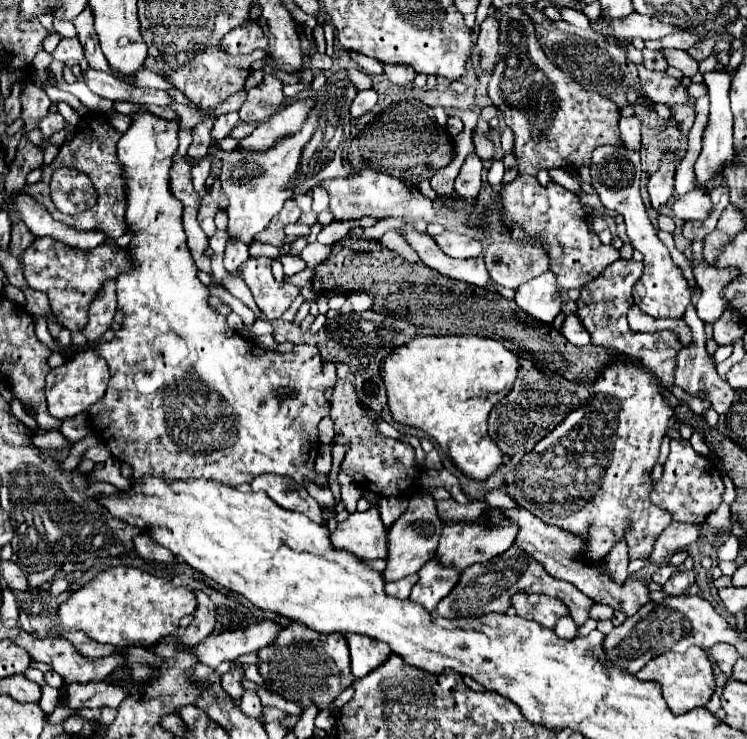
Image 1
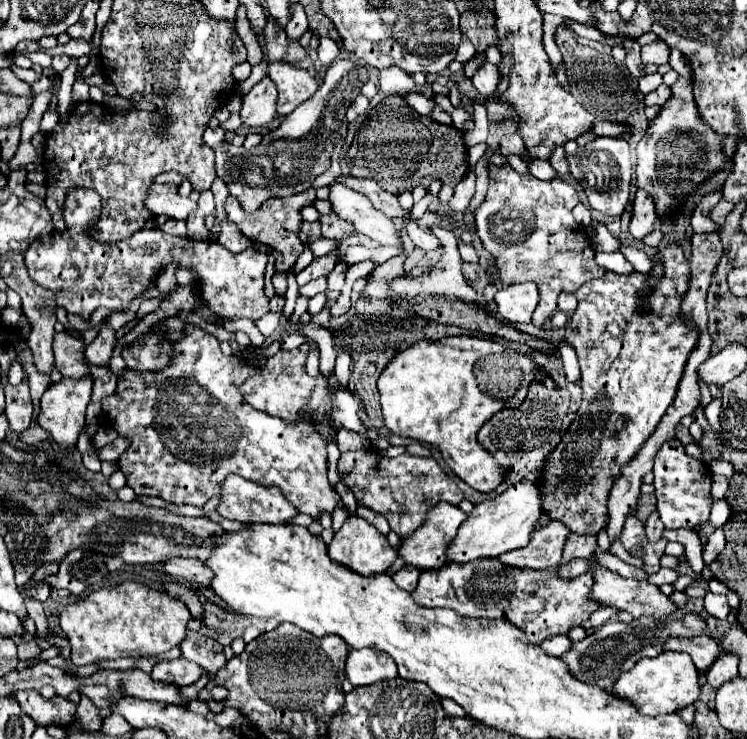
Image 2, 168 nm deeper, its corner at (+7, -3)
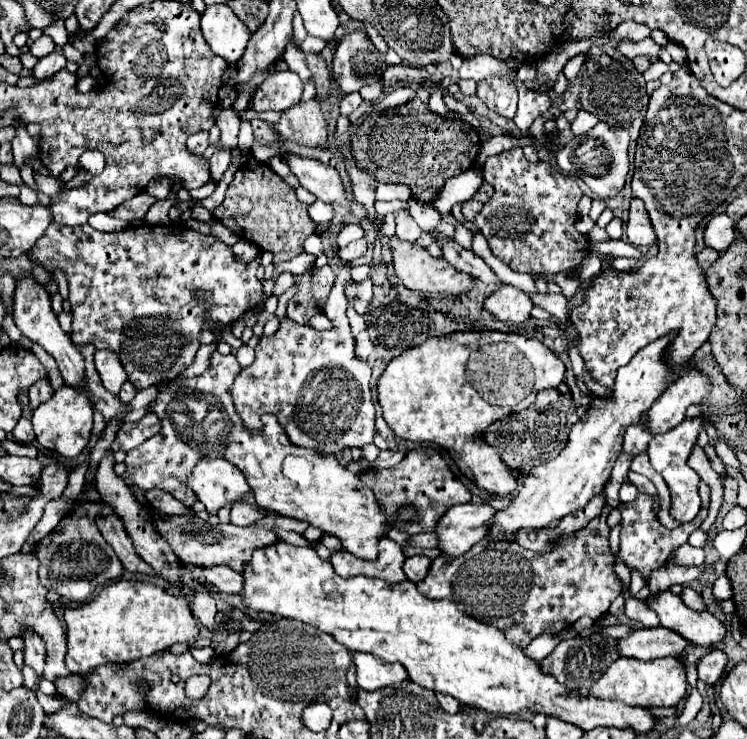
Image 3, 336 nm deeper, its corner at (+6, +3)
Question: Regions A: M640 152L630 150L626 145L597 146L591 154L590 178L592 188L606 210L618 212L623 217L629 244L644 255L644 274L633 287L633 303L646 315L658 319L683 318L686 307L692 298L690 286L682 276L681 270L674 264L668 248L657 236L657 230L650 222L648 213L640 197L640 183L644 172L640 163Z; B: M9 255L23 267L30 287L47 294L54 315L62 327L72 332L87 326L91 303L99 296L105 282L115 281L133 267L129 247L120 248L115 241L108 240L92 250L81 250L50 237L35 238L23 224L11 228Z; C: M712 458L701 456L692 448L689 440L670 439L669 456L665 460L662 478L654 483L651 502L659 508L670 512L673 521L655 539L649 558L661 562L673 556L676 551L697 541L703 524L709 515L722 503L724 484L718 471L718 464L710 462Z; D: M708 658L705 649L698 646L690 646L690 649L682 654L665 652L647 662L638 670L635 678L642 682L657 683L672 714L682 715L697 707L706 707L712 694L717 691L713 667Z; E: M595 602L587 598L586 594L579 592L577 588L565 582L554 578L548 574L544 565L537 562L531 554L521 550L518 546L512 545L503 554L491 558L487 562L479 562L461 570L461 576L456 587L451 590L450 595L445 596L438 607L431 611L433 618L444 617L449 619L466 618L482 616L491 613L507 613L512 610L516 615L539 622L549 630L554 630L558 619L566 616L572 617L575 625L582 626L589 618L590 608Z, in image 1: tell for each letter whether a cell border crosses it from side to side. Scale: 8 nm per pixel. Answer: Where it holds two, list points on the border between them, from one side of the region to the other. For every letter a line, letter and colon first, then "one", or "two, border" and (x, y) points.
A: one
B: two, border (35, 238), (21, 254), (23, 266)
C: two, border (673, 521), (688, 524), (702, 525)
D: one
E: two, border (512, 609), (509, 600), (518, 592), (543, 593), (557, 597), (569, 610), (569, 615)

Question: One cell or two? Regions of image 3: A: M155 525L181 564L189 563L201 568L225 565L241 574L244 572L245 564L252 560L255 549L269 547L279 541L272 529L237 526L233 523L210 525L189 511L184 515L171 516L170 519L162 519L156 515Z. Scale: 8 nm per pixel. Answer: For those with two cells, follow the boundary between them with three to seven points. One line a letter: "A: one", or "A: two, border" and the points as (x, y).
A: one

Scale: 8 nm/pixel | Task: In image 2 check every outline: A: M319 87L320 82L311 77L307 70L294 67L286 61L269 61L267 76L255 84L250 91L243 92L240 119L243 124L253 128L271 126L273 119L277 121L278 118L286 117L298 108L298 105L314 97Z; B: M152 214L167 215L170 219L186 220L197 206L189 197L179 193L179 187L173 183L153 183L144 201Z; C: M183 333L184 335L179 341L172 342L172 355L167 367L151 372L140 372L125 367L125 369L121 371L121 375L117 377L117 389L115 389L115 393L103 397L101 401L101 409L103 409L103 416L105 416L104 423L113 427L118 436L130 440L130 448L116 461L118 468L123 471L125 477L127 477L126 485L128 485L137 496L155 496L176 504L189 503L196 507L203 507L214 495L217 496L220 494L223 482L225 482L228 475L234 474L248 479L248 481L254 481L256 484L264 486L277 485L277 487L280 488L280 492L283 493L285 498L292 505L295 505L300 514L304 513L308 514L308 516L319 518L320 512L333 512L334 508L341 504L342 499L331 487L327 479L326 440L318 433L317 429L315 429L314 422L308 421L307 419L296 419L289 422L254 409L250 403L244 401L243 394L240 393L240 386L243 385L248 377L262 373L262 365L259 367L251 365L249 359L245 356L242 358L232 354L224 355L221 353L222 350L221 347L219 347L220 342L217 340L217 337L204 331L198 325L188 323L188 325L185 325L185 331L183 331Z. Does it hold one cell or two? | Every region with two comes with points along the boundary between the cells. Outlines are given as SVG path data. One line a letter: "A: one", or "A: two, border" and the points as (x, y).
A: two, border (266, 77), (275, 85), (277, 92), (275, 104), (275, 115), (277, 118)
B: one
C: one

